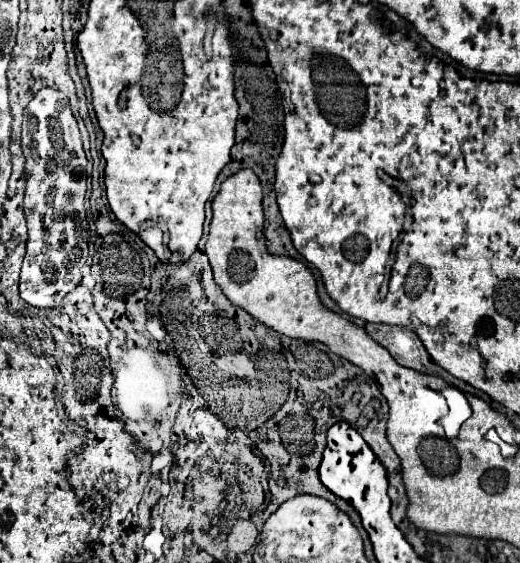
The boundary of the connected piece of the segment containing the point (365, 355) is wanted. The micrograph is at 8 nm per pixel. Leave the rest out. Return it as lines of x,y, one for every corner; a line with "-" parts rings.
241,169
223,181
219,193
213,199
213,219
205,253
209,257
211,269
215,271
215,283
221,287
227,299
273,331
303,341
321,341
339,357
361,367
365,373
373,373
389,405
397,405
397,401
401,401
401,393
409,393
417,401
421,399
419,419
435,421
437,429
441,429
439,419
445,417
447,403
443,403
445,397
441,391
433,391
429,387
429,375
399,365
387,349
383,349
365,333
363,327
353,325
339,313
323,307
315,289
315,277
305,263
287,255
275,257
267,253
263,243
265,219
261,213
261,197
263,191
257,175
251,169

